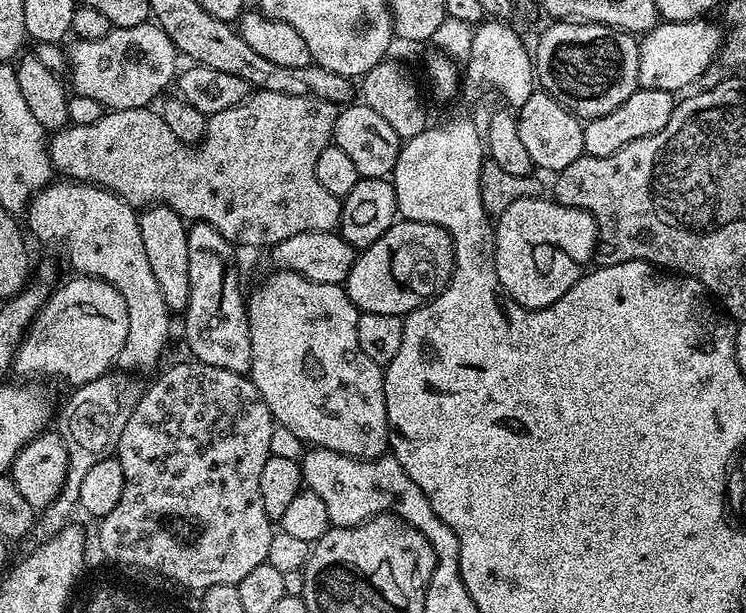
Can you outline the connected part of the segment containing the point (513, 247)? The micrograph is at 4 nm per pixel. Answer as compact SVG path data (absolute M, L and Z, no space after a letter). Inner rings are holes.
M535 196L514 202L514 206L508 207L494 224L494 266L498 270L498 282L504 295L523 308L545 308L558 302L558 298L562 298L562 294L566 294L566 290L570 290L570 286L574 286L574 282L578 282L584 275L596 254L596 223L592 221L591 214L557 204L552 198L544 199Z

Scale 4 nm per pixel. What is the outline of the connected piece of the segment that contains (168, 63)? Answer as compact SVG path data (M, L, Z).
M155 22L147 24L139 24L138 26L130 26L129 28L113 28L110 34L106 34L106 38L94 38L93 40L76 40L72 49L66 52L66 68L70 73L72 71L72 84L70 80L70 88L75 95L85 96L86 98L94 98L98 102L102 102L105 109L117 112L118 110L130 110L131 108L146 108L153 102L152 99L167 86L168 83L175 81L178 76L178 67L176 68L176 60L178 61L178 53L174 42L170 42L170 38L160 29L160 25Z

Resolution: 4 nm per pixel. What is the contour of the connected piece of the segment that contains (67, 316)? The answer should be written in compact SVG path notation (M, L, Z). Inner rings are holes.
M79 274L71 278L53 291L25 332L12 360L17 377L57 376L68 386L79 386L109 375L119 361L122 346L126 346L126 330L130 330L126 298L105 280Z

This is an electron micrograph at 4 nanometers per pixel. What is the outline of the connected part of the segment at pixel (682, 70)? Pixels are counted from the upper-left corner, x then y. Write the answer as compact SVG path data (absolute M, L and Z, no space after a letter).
M707 19L687 20L686 22L667 22L657 23L656 27L650 29L649 32L643 33L640 45L640 61L638 62L638 78L640 79L641 88L649 88L650 90L666 90L673 94L683 93L685 90L691 89L695 80L699 81L704 73L709 71L712 66L712 59L715 61L720 54L720 46L722 43L722 28L719 23L707 24Z

